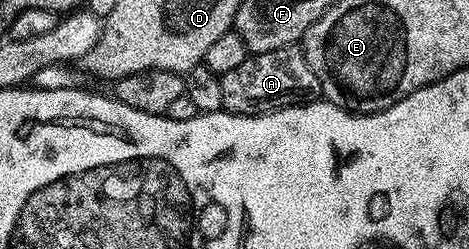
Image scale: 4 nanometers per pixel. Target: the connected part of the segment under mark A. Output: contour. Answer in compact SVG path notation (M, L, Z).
M300 44L279 47L266 53L250 53L239 67L220 74L223 87L222 110L226 113L251 115L252 113L274 113L292 105L310 105L321 97L321 84L311 71Z

